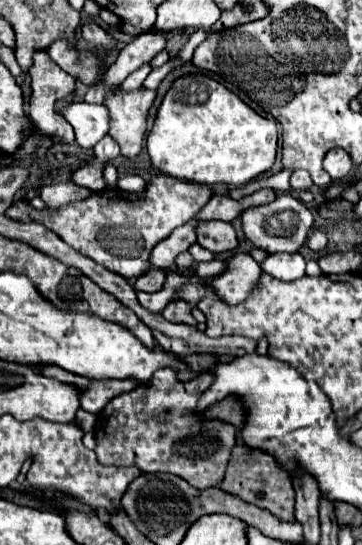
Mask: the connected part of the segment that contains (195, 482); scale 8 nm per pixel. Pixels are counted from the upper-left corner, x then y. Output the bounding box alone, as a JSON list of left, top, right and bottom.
[94,369,236,489]

